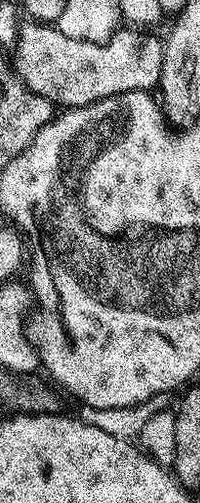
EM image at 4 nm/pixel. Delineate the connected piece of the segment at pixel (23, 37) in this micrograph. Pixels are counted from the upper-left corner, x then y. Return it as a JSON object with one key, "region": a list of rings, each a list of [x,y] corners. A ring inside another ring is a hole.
{"region":[[[30,19],[18,35],[16,72],[33,93],[44,95],[51,105],[63,110],[79,109],[124,91],[150,91],[160,79],[163,47],[163,42],[150,33],[138,27],[122,27],[109,41],[85,42],[64,35],[53,24]]]}

